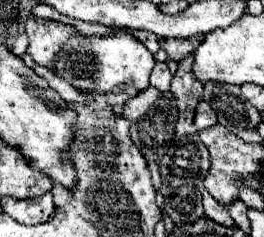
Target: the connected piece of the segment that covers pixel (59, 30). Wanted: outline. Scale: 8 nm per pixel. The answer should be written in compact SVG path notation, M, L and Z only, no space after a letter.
M29 17L25 31L31 39L31 45L27 53L33 57L35 63L51 67L53 57L61 51L61 45L65 39L71 39L71 35L81 35L75 27L57 23L57 21L45 21L37 17Z

